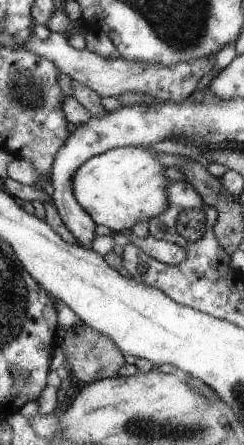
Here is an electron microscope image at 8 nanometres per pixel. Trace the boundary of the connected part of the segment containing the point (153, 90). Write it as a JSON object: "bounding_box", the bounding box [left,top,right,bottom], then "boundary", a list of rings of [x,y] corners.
{"bounding_box":[21,32,216,102],"boundary":[[[59,32],[52,33],[45,41],[33,35],[21,45],[21,48],[54,64],[61,74],[68,75],[72,81],[87,85],[101,98],[117,98],[130,93],[143,93],[161,102],[181,102],[187,100],[198,89],[203,77],[208,75],[216,64],[216,57],[213,54],[173,66],[146,66],[142,62],[130,61],[119,56],[101,57],[86,48],[82,51],[74,49],[68,45],[67,37]]]}

